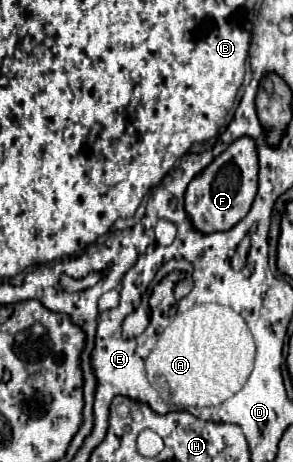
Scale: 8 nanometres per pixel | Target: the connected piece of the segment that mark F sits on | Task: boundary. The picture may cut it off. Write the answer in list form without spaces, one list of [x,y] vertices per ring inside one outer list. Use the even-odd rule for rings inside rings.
[[[250,136],[234,140],[220,156],[216,156],[188,186],[186,212],[200,232],[230,230],[250,210],[258,188],[258,152]]]

